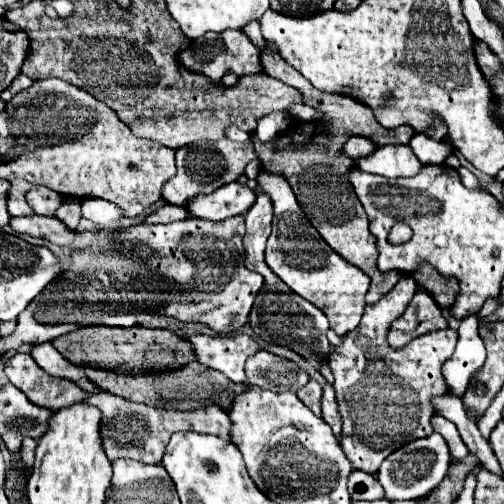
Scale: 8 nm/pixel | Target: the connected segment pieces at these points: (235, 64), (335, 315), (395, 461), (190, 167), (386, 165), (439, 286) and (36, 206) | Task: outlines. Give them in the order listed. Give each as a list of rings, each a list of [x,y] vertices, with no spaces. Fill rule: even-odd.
[[[224,30],[220,34],[208,32],[202,38],[198,38],[196,42],[192,42],[188,50],[180,52],[178,62],[184,68],[194,70],[194,72],[202,72],[212,80],[222,80],[222,76],[228,70],[234,70],[238,76],[262,72],[260,70],[260,48],[254,46],[254,42],[242,30]]]
[[[260,170],[256,176],[260,192],[268,192],[272,196],[274,218],[272,218],[272,234],[266,244],[266,264],[270,270],[298,296],[312,302],[320,308],[330,320],[330,328],[338,336],[346,336],[360,324],[364,312],[364,296],[370,286],[370,278],[356,266],[342,260],[316,232],[316,228],[306,220],[288,180],[280,174]]]
[[[436,432],[432,436],[420,438],[416,442],[410,442],[406,446],[398,448],[382,462],[382,466],[378,470],[378,480],[382,482],[382,486],[386,490],[386,500],[390,500],[390,502],[418,500],[418,498],[430,494],[440,484],[440,480],[446,476],[450,460],[452,460],[450,450],[448,450],[444,438]]]
[[[220,140],[214,142],[214,148],[202,148],[202,146],[182,146],[176,150],[176,176],[172,180],[168,180],[164,184],[164,192],[162,198],[168,204],[176,204],[176,206],[184,206],[184,202],[196,194],[210,194],[216,188],[230,184],[234,180],[238,180],[246,168],[246,164],[250,160],[256,158],[256,150],[252,146],[252,142],[246,144],[236,144],[230,140]]]
[[[382,146],[370,158],[358,160],[356,166],[386,178],[402,178],[420,172],[422,162],[414,156],[410,146]]]
[[[422,264],[418,272],[412,274],[418,286],[422,286],[440,308],[452,308],[456,296],[458,296],[458,282],[454,278],[440,276],[430,264]]]
[[[40,186],[40,188],[34,188],[34,190],[28,192],[26,202],[34,210],[34,214],[38,214],[38,216],[54,216],[56,208],[62,204],[62,196],[56,194],[56,192],[50,192],[44,186]]]

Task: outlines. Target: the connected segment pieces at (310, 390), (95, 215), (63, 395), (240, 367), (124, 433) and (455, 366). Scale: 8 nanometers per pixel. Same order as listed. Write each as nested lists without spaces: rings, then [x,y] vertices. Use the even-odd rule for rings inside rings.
[[[310,380],[298,394],[296,394],[316,416],[320,416],[320,398],[322,398],[322,388],[316,380]]]
[[[100,198],[82,200],[82,218],[94,222],[100,228],[112,228],[116,220],[122,220],[122,210],[116,204],[110,204]]]
[[[14,354],[12,358],[8,358],[4,372],[8,380],[16,388],[20,388],[32,404],[48,410],[60,410],[68,404],[88,398],[88,394],[74,382],[42,372],[42,368],[32,360],[30,354]]]
[[[192,334],[188,340],[194,346],[198,362],[226,374],[232,382],[244,382],[244,362],[256,354],[258,344],[246,336],[202,336]]]
[[[100,390],[96,396],[90,396],[88,404],[100,408],[104,414],[102,416],[102,438],[104,438],[104,450],[106,450],[106,456],[110,458],[110,462],[116,458],[130,458],[130,460],[142,460],[146,464],[160,464],[170,436],[174,432],[182,432],[182,430],[214,434],[224,440],[230,440],[230,436],[228,436],[230,418],[216,404],[198,408],[194,412],[160,410],[160,408],[150,408],[146,404],[138,404],[138,402],[114,396],[104,390]]]
[[[468,316],[458,326],[458,344],[450,362],[444,362],[444,380],[448,392],[462,396],[464,379],[470,379],[472,373],[483,366],[487,352],[478,333],[478,318]]]

